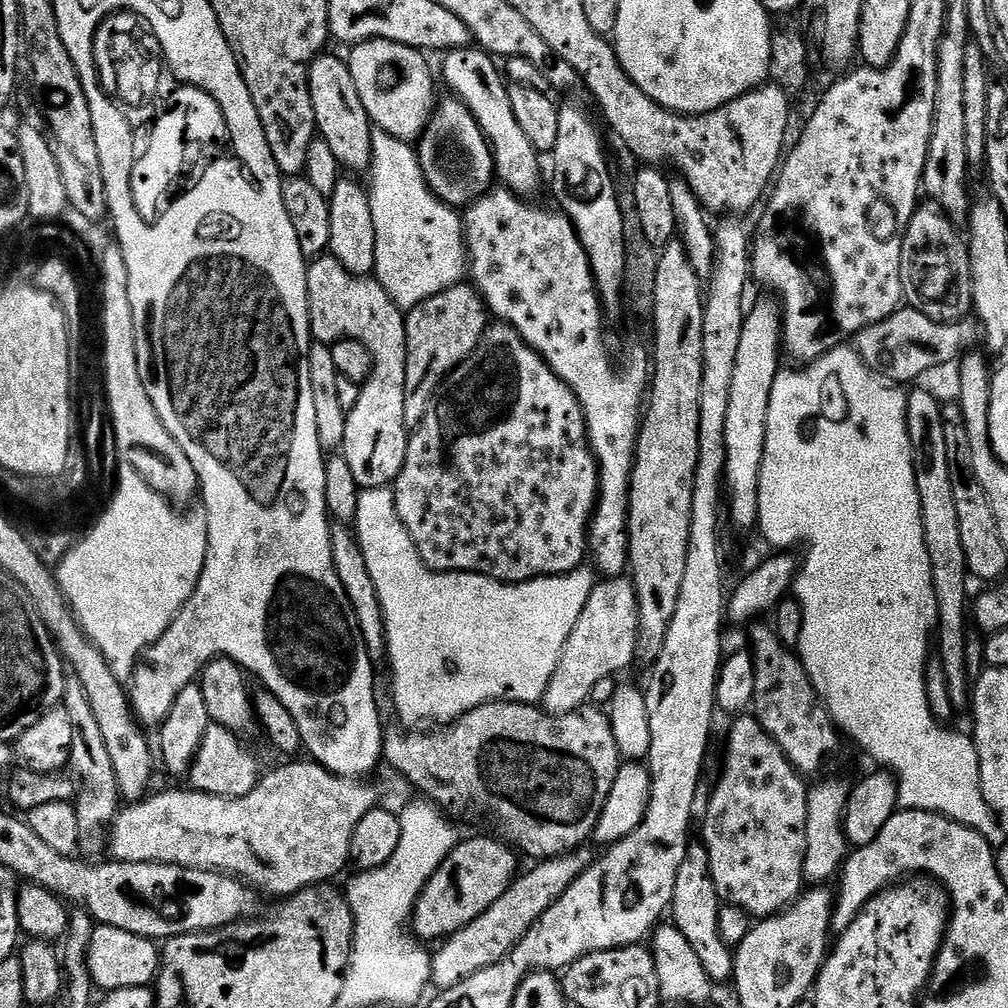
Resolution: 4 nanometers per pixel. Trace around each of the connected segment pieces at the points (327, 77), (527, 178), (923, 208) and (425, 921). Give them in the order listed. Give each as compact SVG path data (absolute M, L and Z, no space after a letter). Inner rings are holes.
M321 54L316 57L315 62L310 66L310 74L308 75L308 85L310 86L310 98L314 102L314 118L316 119L316 131L318 133L319 139L324 140L330 146L330 150L334 150L334 158L338 158L341 169L350 171L352 174L360 174L356 172L367 173L372 166L372 129L374 127L371 120L368 119L366 114L366 106L362 106L362 98L358 98L358 86L354 86L354 78L350 74L347 63L343 59L340 60L336 56L328 56L329 54Z
M476 46L459 48L447 53L444 60L444 80L453 97L461 100L470 110L492 147L492 157L496 163L499 183L521 198L532 198L540 188L541 153L526 138L514 110L510 106L510 84L502 71L501 65L489 53ZM496 64L498 65L496 65Z
M924 202L917 207L916 213L910 218L910 226L906 226L906 234L902 238L902 290L904 291L904 300L907 307L916 308L921 311L927 318L936 320L938 323L954 323L957 320L963 319L964 316L969 315L973 311L972 301L972 272L971 262L968 258L968 247L965 237L960 237L961 229L952 223L950 217L943 212L937 204L931 202Z
M476 836L473 840L461 839L457 843L446 862L442 862L442 866L438 866L436 873L426 882L412 911L410 928L421 941L440 942L453 936L474 922L474 918L486 914L486 910L490 910L490 906L494 906L494 902L506 894L518 875L518 869L517 853L505 844L500 840L491 840L488 836Z

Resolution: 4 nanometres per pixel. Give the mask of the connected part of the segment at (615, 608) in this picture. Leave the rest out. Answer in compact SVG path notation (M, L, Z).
M604 578L593 587L590 598L586 598L586 606L582 606L582 614L578 614L578 622L574 622L574 630L570 630L570 638L566 638L566 646L562 646L562 654L558 658L558 666L554 666L552 680L544 692L542 707L552 716L565 716L571 712L579 712L592 699L592 691L602 678L615 677L616 672L628 668L632 660L637 659L638 646L638 602L636 591L628 578Z

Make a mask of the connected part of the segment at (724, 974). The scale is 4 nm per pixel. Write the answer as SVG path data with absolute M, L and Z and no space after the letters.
M689 843L686 858L682 858L682 866L678 866L678 879L674 882L670 920L690 942L694 954L698 954L706 974L710 974L713 982L731 981L735 970L733 949L724 941L722 934L718 934L718 910L721 906L722 901L714 890L714 882L710 874L707 850L704 849L703 843Z

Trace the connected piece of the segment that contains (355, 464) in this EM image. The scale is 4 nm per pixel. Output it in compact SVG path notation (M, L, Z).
M330 254L315 257L308 265L308 317L310 318L310 326L312 327L313 341L329 346L336 344L340 340L357 340L362 342L362 346L366 346L366 350L370 350L372 355L372 363L378 369L378 380L380 376L380 392L361 391L358 398L358 406L354 406L354 410L348 413L348 425L346 426L346 438L342 445L342 454L346 458L346 462L350 462L350 471L354 473L354 482L358 482L361 490L365 488L386 488L395 485L398 474L402 470L402 466L406 462L406 450L408 449L409 429L404 422L404 407L406 406L406 319L405 313L400 311L400 307L386 294L386 290L382 290L382 286L372 276L355 276L350 274L350 270L346 270L342 266L342 262L338 262Z

